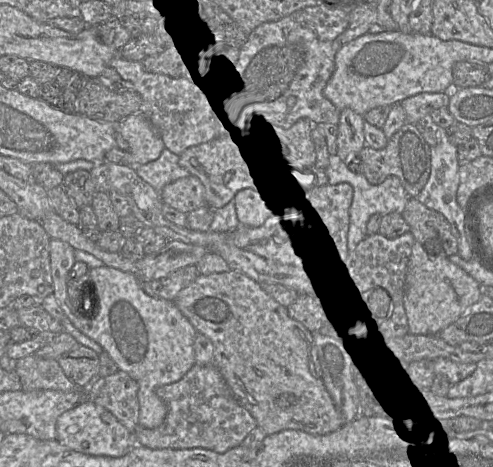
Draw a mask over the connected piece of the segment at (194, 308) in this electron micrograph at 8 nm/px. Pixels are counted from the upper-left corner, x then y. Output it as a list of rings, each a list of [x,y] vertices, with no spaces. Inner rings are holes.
[[[232,270],[199,275],[173,301],[197,333],[211,340],[214,346],[213,364],[219,369],[237,400],[251,413],[258,427],[267,435],[284,430],[325,435],[344,426],[344,420],[324,383],[321,352],[318,351],[314,334],[292,319],[288,309],[274,300],[260,283]]]

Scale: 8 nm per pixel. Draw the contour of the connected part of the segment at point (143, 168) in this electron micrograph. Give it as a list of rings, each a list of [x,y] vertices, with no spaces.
[[[165,148],[157,160],[134,168],[141,179],[161,193],[167,184],[191,175],[179,165],[179,159],[180,156]]]

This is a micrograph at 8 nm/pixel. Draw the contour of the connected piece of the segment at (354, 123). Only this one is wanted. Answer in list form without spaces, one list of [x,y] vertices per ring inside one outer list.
[[[349,108],[340,111],[336,138],[336,154],[340,160],[345,162],[365,147],[364,122],[362,115]]]

